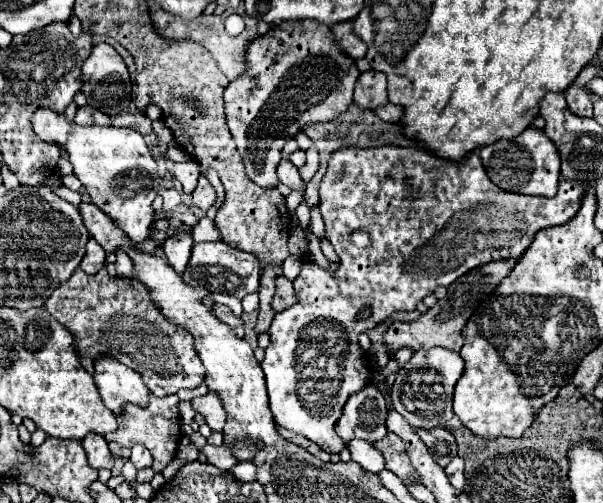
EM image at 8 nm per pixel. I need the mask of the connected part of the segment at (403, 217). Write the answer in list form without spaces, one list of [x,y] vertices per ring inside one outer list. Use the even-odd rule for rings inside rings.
[[[344,146],[330,154],[328,170],[320,182],[320,212],[326,224],[326,238],[340,256],[339,268],[332,274],[313,261],[303,261],[302,270],[294,280],[298,302],[278,312],[268,330],[270,346],[266,348],[260,366],[266,374],[274,420],[278,426],[306,436],[328,454],[340,454],[346,446],[334,432],[334,424],[340,418],[348,396],[370,384],[372,370],[366,368],[368,356],[358,344],[358,334],[374,328],[396,310],[416,310],[416,304],[432,294],[436,286],[450,286],[474,266],[490,260],[522,256],[534,240],[536,230],[564,224],[578,212],[586,188],[582,182],[562,178],[558,192],[552,198],[504,192],[490,182],[478,154],[470,152],[468,160],[464,160],[464,204],[458,204],[456,200],[420,200],[414,186],[408,184],[408,178],[404,176],[406,166],[402,154],[404,148],[400,146]],[[362,306],[372,308],[372,314],[366,320],[356,318],[356,312]]]

